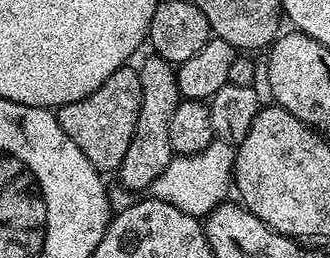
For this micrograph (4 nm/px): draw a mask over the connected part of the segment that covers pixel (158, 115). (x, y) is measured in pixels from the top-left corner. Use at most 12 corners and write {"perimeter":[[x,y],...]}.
{"perimeter":[[165,59],[142,63],[140,113],[116,178],[145,192],[168,167],[180,101]]}

